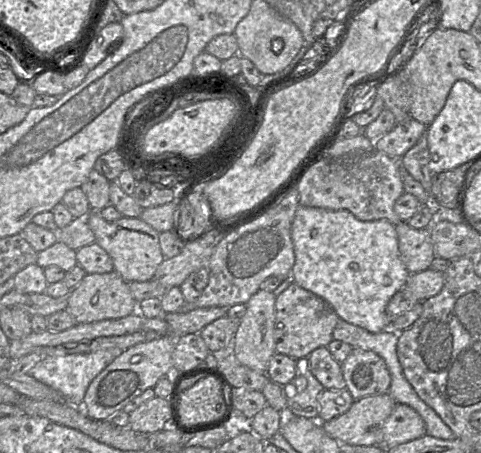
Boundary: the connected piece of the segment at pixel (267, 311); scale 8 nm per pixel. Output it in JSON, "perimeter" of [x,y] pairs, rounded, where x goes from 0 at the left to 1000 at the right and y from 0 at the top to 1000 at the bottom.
{"perimeter":[[[538,638],[514,664],[511,689],[495,715],[480,775],[503,806],[543,821],[553,821],[557,801],[574,779],[570,753],[572,664],[568,645]]]}

